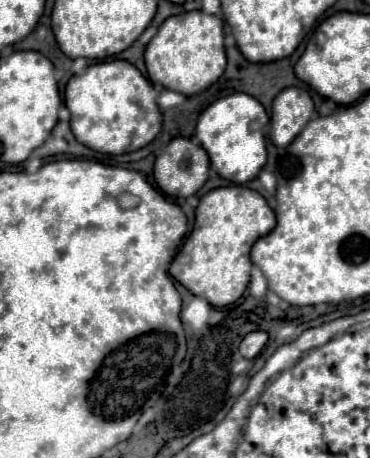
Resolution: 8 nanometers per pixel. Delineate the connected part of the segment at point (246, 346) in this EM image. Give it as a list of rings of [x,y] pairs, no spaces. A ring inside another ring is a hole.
[[[251,332],[243,338],[243,342],[239,346],[239,352],[245,358],[255,358],[263,350],[263,346],[267,344],[267,338],[269,338],[267,332]]]

